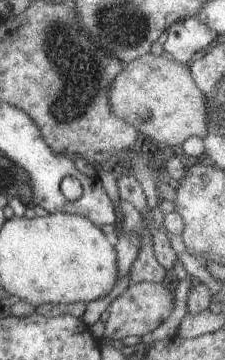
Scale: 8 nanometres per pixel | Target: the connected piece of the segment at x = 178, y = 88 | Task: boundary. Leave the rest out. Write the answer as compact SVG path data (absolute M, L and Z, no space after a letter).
M147 53L125 63L111 83L108 101L112 113L147 136L151 145L161 142L178 149L187 138L203 138L208 130L206 98L193 80L190 68L173 58L157 58Z

